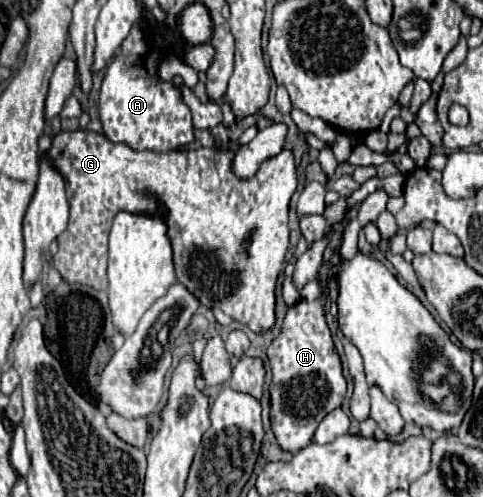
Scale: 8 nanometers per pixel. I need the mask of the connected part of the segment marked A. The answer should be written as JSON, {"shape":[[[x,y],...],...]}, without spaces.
{"shape":[[[138,19],[122,43],[120,51],[132,53],[116,55],[106,67],[100,89],[100,121],[104,135],[114,143],[126,143],[136,151],[148,149],[154,153],[170,153],[194,141],[192,111],[182,99],[182,87],[176,87],[174,81],[160,79],[158,49],[148,41],[142,23],[144,19]]]}

